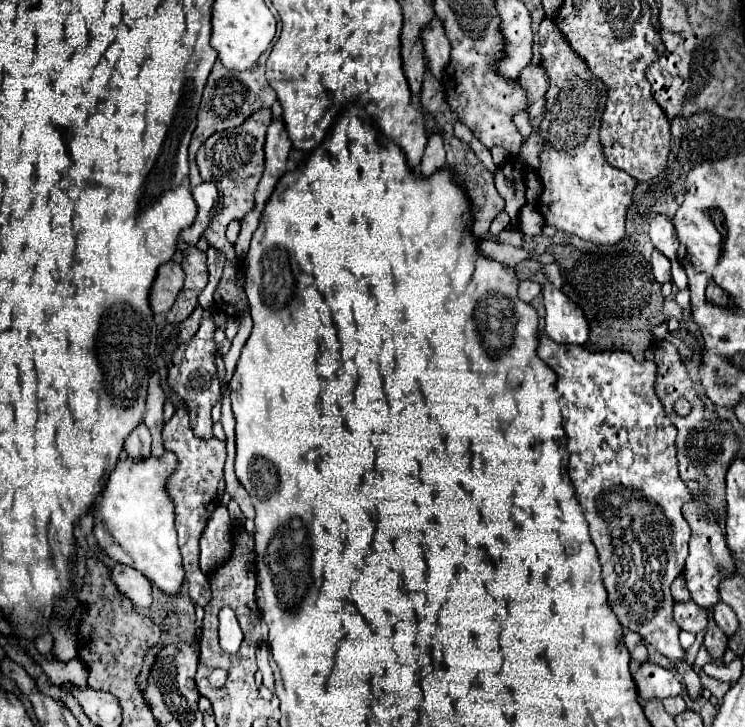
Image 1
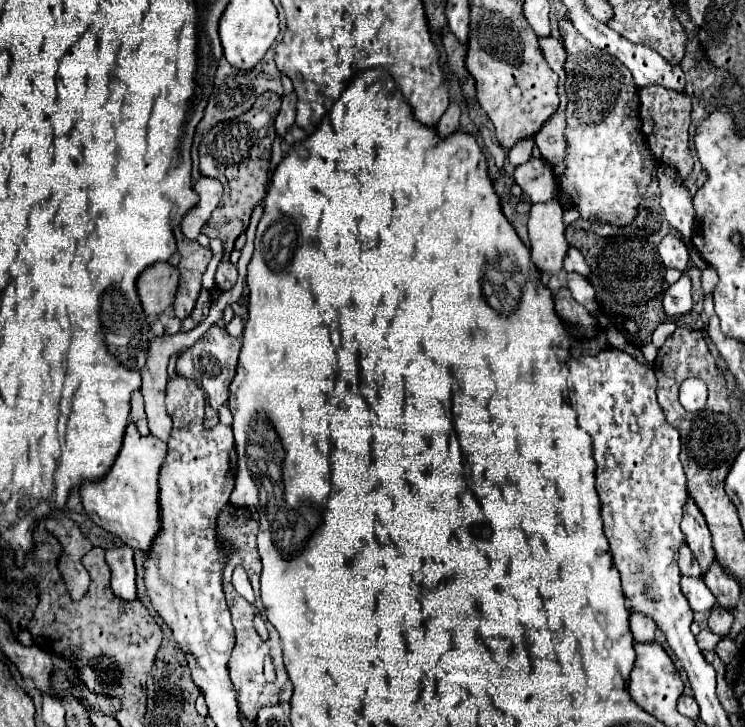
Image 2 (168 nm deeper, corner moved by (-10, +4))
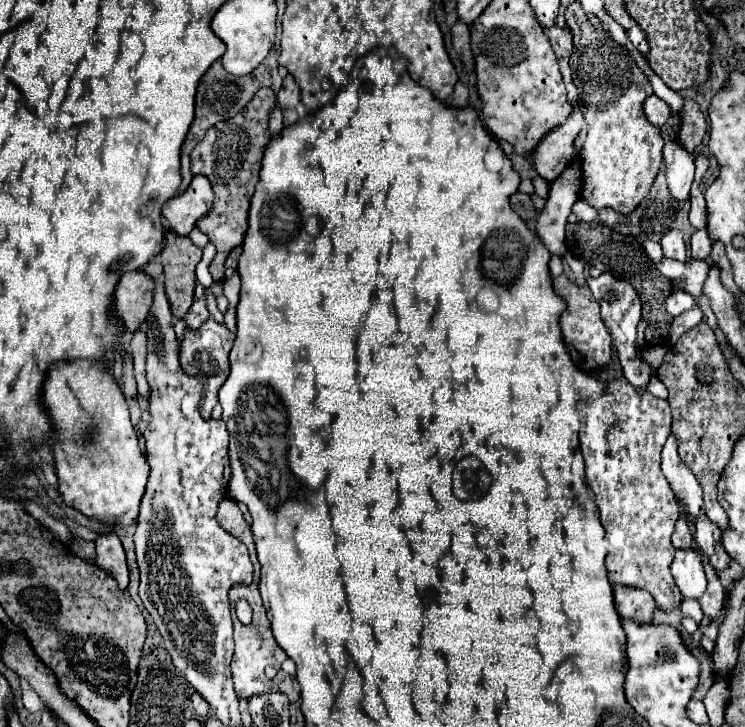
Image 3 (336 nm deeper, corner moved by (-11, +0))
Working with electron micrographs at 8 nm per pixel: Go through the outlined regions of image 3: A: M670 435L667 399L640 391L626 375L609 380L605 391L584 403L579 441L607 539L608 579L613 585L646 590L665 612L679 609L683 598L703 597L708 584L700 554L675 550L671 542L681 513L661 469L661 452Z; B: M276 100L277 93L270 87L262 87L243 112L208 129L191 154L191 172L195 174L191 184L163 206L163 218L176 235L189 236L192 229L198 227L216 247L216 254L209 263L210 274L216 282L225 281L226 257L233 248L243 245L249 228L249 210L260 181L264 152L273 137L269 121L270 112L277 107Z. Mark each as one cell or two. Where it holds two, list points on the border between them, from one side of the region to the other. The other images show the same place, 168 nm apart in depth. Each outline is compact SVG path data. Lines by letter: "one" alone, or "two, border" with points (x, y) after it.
A: two, border (675, 550), (669, 567), (671, 576), (683, 597)
B: two, border (195, 175), (203, 175), (209, 182), (214, 194), (213, 204), (195, 224), (196, 226)

